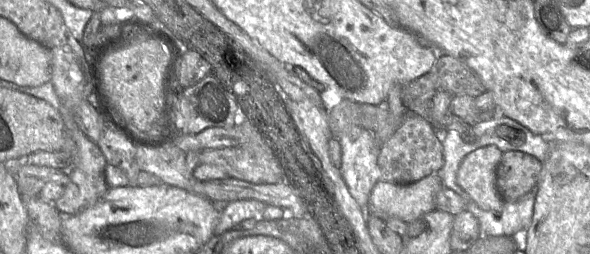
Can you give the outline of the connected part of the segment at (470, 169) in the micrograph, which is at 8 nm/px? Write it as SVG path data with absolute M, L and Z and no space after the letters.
M494 145L479 148L462 160L457 183L483 210L500 212L505 201L496 186L496 171L502 152Z

